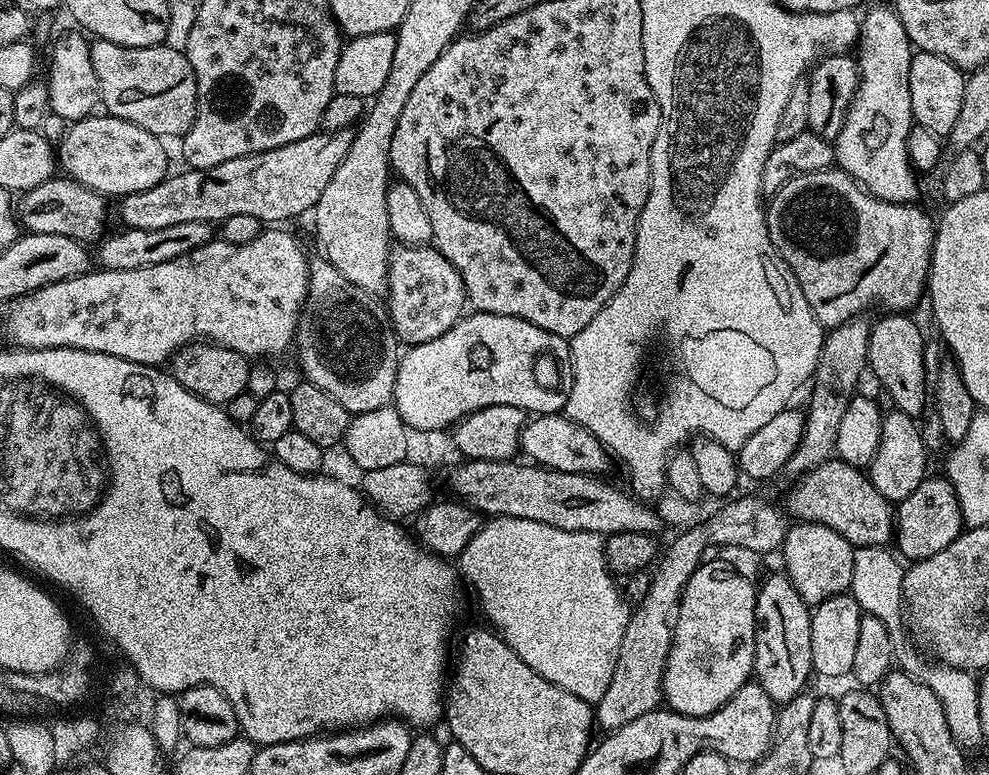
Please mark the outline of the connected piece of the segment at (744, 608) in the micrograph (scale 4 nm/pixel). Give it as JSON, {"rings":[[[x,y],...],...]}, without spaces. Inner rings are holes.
{"rings":[[[723,559],[700,564],[680,593],[680,611],[672,629],[672,648],[664,667],[662,700],[673,712],[687,716],[708,716],[718,710],[743,684],[749,683],[756,663],[756,593],[757,585],[751,584],[742,573]]]}

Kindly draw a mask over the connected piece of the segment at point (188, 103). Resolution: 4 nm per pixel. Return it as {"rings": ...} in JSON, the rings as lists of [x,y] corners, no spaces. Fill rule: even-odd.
{"rings":[[[93,39],[89,43],[90,62],[98,74],[98,90],[103,111],[117,116],[161,138],[182,138],[196,117],[196,75],[188,57],[166,42],[154,46],[118,46]]]}

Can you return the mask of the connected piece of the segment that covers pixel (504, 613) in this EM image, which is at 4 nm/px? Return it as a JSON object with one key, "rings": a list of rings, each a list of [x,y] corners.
{"rings":[[[498,516],[481,523],[478,534],[474,534],[474,538],[470,538],[470,542],[460,551],[458,557],[459,575],[465,585],[468,583],[472,587],[472,592],[476,595],[476,600],[480,603],[485,618],[489,620],[487,623],[491,625],[496,635],[508,643],[510,650],[514,650],[514,654],[518,654],[518,658],[522,658],[522,662],[526,662],[526,666],[530,666],[530,670],[542,674],[542,678],[546,678],[546,682],[554,682],[554,686],[562,686],[562,690],[570,690],[570,694],[589,702],[599,701],[600,693],[606,690],[606,686],[610,686],[610,678],[614,678],[614,666],[618,662],[622,634],[626,630],[630,615],[630,604],[624,601],[624,596],[620,593],[619,586],[616,585],[617,577],[608,568],[604,553],[604,541],[605,537],[599,536],[597,532],[558,530],[546,526],[542,522],[534,522],[526,518]]]}

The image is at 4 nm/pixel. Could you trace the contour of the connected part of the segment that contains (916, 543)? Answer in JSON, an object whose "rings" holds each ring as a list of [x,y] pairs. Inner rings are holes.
{"rings":[[[925,475],[924,481],[914,489],[914,494],[899,501],[894,508],[895,551],[908,562],[930,558],[930,554],[946,550],[946,546],[950,546],[950,542],[954,542],[965,527],[954,486],[943,475],[932,475]]]}

